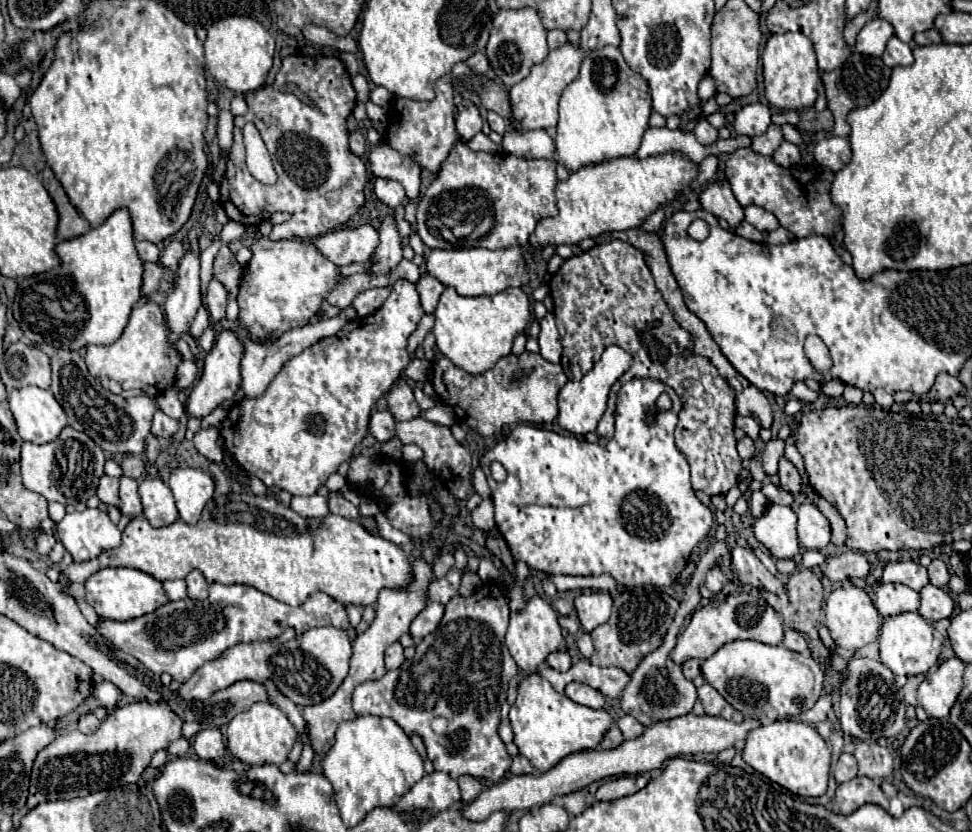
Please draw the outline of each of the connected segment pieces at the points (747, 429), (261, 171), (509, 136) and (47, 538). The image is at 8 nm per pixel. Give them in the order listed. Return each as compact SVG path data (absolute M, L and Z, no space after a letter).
M736 417L736 427L740 427L752 441L758 439L758 431L760 431L760 425L752 419L752 417Z
M252 123L244 125L244 145L246 145L246 165L252 177L258 179L260 183L268 183L268 185L276 183L276 171L272 167L268 149L260 139L258 129Z
M508 127L502 135L502 151L526 159L550 159L554 153L554 141L542 129L520 133L514 127Z
M42 531L42 533L38 535L38 539L36 539L36 551L38 551L40 555L48 555L50 549L54 547L54 543L56 543L54 535L48 535L48 533Z

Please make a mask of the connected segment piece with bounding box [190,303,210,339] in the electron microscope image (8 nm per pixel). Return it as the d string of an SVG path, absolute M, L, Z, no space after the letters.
M202 303L202 305L200 305L200 309L198 309L198 313L196 313L196 317L194 317L194 321L190 323L190 335L198 339L198 337L200 337L200 333L202 333L208 325L210 325L210 315L208 315L206 305Z

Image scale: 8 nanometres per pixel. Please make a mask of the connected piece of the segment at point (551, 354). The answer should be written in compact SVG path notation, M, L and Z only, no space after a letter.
M546 313L546 317L540 321L540 337L538 337L538 343L540 343L540 355L546 361L560 363L562 347L560 347L560 335L558 335L558 329L556 329L554 315L552 313Z

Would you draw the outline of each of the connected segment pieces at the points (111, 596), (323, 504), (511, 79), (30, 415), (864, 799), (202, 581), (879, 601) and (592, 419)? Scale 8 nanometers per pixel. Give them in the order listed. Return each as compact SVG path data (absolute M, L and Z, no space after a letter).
M100 569L86 579L84 589L86 603L92 605L94 611L108 621L132 621L168 603L162 591L162 583L136 569Z
M320 495L292 497L290 507L302 517L324 517L324 515L328 515L328 501L326 501L326 497L320 497Z
M532 7L500 9L500 13L492 21L492 31L490 31L490 39L486 45L486 55L488 55L490 67L504 81L504 85L508 89L512 85L520 83L530 73L532 65L538 65L548 57L546 29L544 29L538 13Z
M24 387L8 397L18 433L28 443L50 443L66 427L66 413L50 389Z
M854 777L852 781L838 785L836 803L840 807L840 813L844 815L850 815L852 811L866 803L874 803L888 809L888 799L882 793L880 783L870 777Z
M194 569L192 573L188 573L186 577L186 583L188 583L188 597L190 599L206 599L208 597L208 581L206 577L202 575L202 571Z
M880 585L880 589L876 589L876 609L882 617L904 611L918 611L918 605L918 591L904 585Z
M610 345L602 353L602 359L592 367L592 371L588 375L584 375L580 381L568 381L558 393L558 407L560 407L558 423L560 423L560 427L572 435L586 435L590 431L596 431L596 425L598 425L602 413L606 411L610 387L628 369L628 365L630 365L628 353L624 353L624 349L620 349L616 345Z

